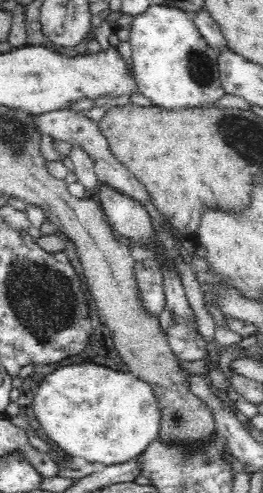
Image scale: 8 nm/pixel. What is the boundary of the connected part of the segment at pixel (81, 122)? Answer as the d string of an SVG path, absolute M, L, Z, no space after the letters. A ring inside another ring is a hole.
M71 106L69 109L58 109L52 112L45 112L33 116L36 128L42 134L50 134L52 139L68 142L74 148L82 148L95 165L95 173L101 184L109 186L116 192L121 192L130 198L136 199L140 204L146 206L152 202L150 193L144 184L132 174L110 151L110 144L105 136L100 132L97 122L82 115L80 111Z

